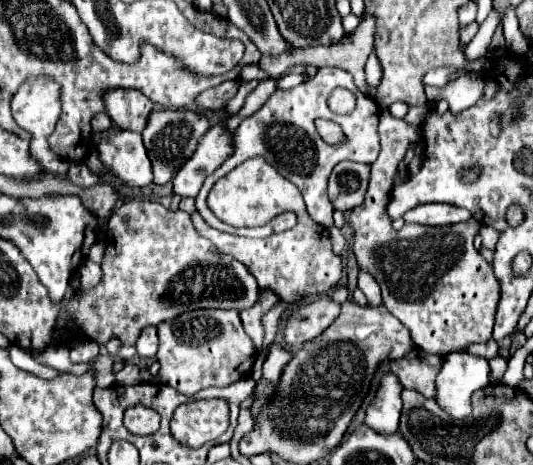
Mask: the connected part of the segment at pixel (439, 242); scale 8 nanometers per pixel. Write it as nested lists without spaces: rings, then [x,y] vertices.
[[[382,111],[378,133],[382,149],[372,163],[366,199],[348,219],[356,237],[354,255],[360,269],[374,275],[382,289],[386,309],[410,329],[412,341],[426,353],[444,357],[456,351],[466,351],[472,343],[486,343],[492,339],[500,283],[494,277],[492,265],[488,265],[488,261],[474,249],[474,235],[482,223],[478,219],[468,219],[466,223],[436,229],[404,225],[400,231],[394,231],[392,221],[386,217],[394,173],[410,143],[420,139],[420,131],[408,129],[402,119],[394,119],[388,111]]]

